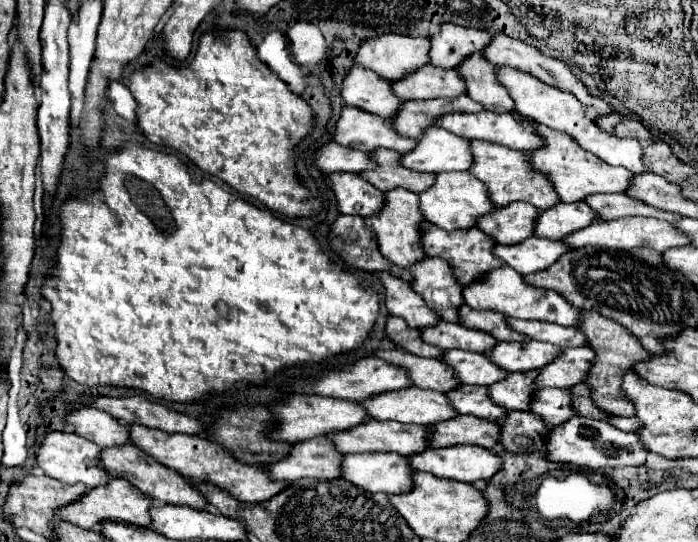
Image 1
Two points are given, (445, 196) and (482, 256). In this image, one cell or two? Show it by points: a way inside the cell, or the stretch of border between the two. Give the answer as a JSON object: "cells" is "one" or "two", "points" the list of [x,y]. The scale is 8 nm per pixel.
{"cells":"two","points":[[424,221],[432,222],[433,224],[436,224],[439,228],[444,228],[445,230],[450,231],[459,228],[472,228],[473,226],[475,226]]}

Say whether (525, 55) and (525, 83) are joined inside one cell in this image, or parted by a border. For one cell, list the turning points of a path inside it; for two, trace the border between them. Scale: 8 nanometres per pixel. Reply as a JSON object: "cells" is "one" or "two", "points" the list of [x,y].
{"cells":"two","points":[[496,67],[503,65],[515,70],[521,70],[521,72],[527,72],[527,74],[531,74],[531,76],[535,76],[535,78],[564,91]]}

